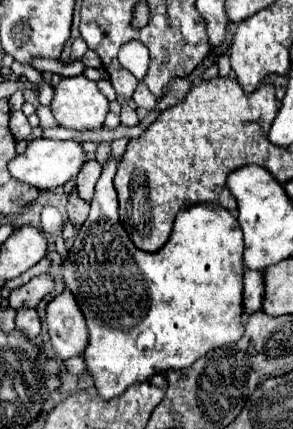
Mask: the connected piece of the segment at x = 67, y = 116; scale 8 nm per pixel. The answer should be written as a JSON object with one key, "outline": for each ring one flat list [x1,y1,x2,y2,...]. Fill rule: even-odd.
{"outline":[[86,76,62,78,54,88,52,114,64,128,90,130,102,128,108,114,108,100,98,90,96,82]]}

